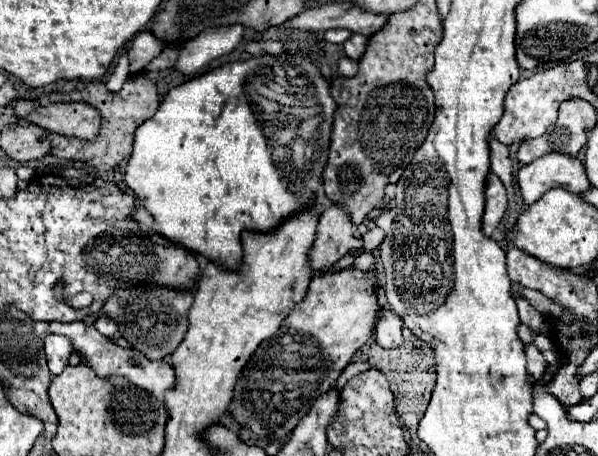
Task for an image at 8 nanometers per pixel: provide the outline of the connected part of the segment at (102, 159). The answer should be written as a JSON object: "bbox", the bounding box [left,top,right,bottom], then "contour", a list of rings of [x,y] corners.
{"bbox":[41,74,159,172],"contour":[[[137,74],[129,76],[121,92],[113,94],[105,88],[103,82],[87,82],[81,88],[69,92],[69,94],[45,94],[41,96],[41,104],[47,102],[85,102],[101,112],[101,128],[99,134],[93,142],[81,140],[81,138],[71,138],[71,136],[59,136],[53,132],[47,132],[51,140],[51,154],[55,154],[61,160],[75,160],[75,162],[85,162],[87,166],[107,172],[117,168],[123,160],[131,156],[133,150],[133,132],[139,124],[149,120],[157,108],[159,108],[159,94],[156,86],[150,81]]]}

